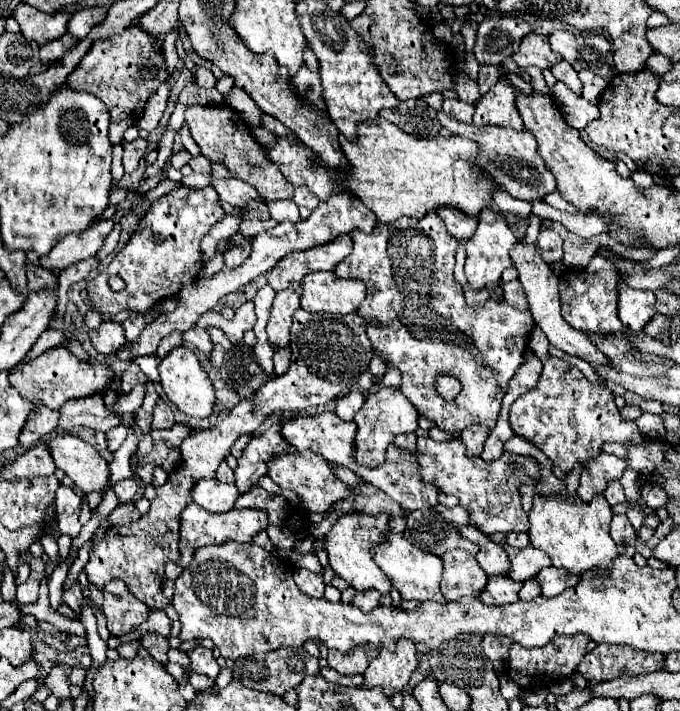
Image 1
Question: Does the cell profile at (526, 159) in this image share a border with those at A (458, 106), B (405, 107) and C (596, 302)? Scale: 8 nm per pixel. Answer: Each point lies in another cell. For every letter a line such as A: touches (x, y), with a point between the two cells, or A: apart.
A: touches (455, 118)
B: touches (439, 119)
C: apart

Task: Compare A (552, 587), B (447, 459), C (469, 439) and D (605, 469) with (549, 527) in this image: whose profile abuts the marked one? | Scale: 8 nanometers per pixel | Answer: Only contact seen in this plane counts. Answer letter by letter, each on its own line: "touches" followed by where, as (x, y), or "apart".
A: touches (565, 569)
B: touches (528, 521)
C: apart
D: touches (587, 501)

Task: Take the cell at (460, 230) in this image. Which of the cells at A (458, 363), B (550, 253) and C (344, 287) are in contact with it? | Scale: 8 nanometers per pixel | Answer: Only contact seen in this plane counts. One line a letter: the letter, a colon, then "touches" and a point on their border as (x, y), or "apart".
A: touches (447, 228)
B: apart
C: apart

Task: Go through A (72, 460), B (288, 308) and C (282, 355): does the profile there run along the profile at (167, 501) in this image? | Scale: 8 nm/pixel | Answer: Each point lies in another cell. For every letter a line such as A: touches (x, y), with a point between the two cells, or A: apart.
A: apart
B: touches (291, 325)
C: touches (290, 363)

